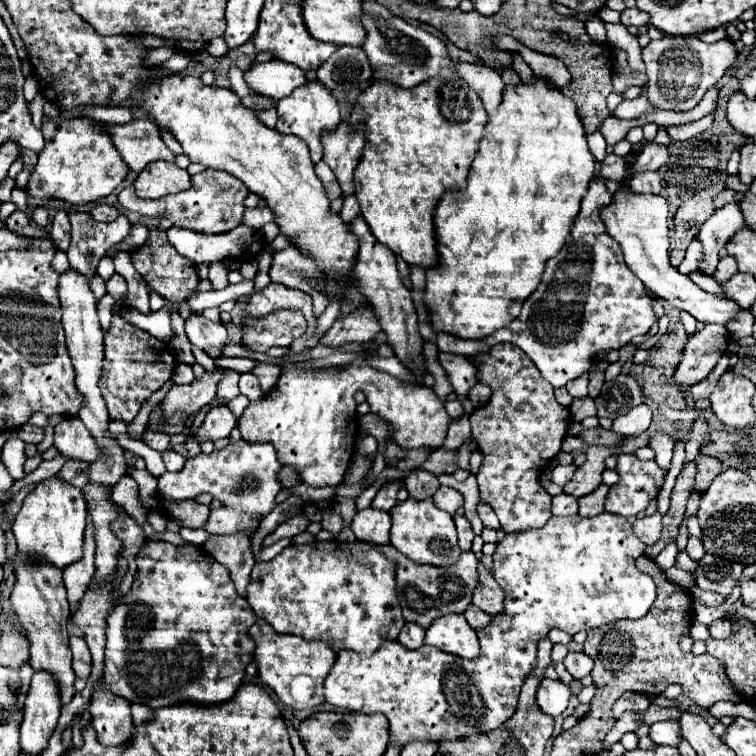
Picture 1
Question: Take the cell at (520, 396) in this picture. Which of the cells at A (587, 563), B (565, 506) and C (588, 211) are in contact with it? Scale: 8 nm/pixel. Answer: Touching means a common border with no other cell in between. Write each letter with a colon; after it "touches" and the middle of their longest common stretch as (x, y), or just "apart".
A: touches (530, 528)
B: touches (550, 507)
C: touches (529, 358)

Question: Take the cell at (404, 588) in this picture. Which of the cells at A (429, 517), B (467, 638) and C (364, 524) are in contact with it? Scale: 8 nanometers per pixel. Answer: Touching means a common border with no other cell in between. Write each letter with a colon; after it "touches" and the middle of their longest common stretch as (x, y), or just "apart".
A: touches (422, 562)
B: touches (443, 615)
C: touches (381, 544)

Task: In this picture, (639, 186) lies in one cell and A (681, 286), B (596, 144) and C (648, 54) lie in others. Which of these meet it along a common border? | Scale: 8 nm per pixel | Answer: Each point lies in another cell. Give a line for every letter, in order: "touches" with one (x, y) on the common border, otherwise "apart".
A: touches (640, 192)
B: apart
C: apart

